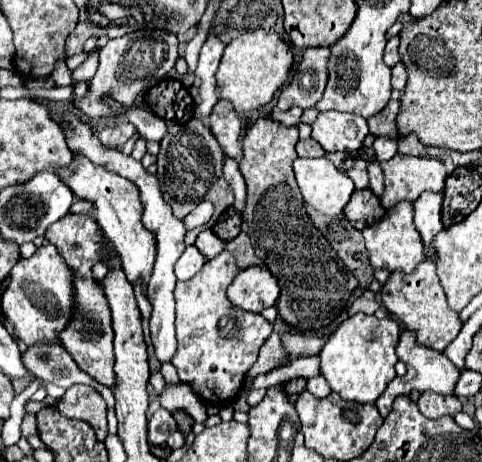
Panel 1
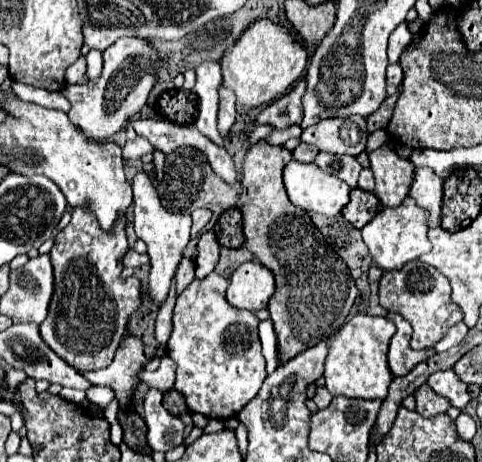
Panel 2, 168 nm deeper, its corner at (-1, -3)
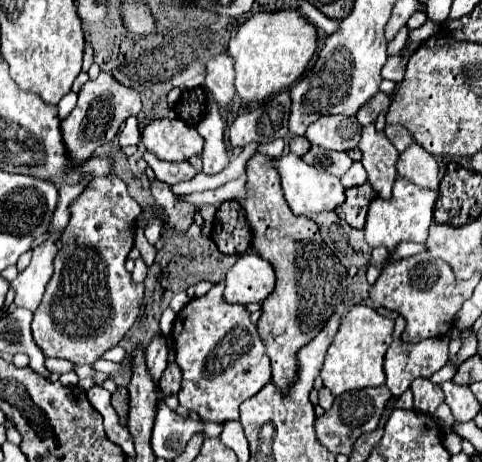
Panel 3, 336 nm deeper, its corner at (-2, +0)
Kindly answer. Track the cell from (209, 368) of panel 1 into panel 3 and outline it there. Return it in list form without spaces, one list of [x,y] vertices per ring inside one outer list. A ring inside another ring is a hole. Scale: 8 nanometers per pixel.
[[[224,283],[212,285],[212,289],[198,297],[188,301],[188,305],[176,315],[174,321],[174,345],[176,345],[176,363],[182,369],[182,387],[178,391],[178,401],[188,411],[196,411],[200,419],[204,421],[238,421],[240,405],[254,397],[266,383],[270,383],[270,359],[266,357],[266,349],[258,337],[256,325],[250,321],[250,313],[244,305],[230,305],[222,297]]]

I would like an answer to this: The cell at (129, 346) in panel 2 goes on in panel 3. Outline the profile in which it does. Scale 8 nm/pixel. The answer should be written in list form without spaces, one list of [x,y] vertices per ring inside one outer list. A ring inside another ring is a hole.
[[[46,359],[46,367],[50,369],[50,373],[66,373],[72,369],[72,363],[70,361],[64,361],[64,359]]]

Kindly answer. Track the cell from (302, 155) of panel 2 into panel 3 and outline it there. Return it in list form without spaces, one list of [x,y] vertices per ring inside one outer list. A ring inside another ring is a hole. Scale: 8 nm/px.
[[[292,137],[290,143],[288,143],[288,147],[290,147],[292,153],[296,153],[298,157],[302,157],[310,149],[310,141],[306,137]]]

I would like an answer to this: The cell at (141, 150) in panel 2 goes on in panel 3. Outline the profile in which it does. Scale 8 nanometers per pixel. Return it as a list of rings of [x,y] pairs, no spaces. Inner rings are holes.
[[[148,151],[144,153],[144,161],[152,167],[152,171],[156,173],[156,179],[162,181],[162,183],[168,183],[168,185],[174,185],[174,183],[180,183],[180,181],[190,181],[192,175],[196,175],[198,171],[192,169],[192,165],[188,161],[182,161],[182,163],[170,163],[170,161],[158,161],[158,157],[150,155]]]

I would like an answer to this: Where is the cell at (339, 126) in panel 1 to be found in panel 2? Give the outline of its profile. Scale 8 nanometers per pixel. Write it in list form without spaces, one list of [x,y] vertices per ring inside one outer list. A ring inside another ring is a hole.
[[[349,116],[349,118],[319,120],[317,124],[303,130],[301,140],[329,154],[357,156],[365,150],[367,140],[365,118]]]

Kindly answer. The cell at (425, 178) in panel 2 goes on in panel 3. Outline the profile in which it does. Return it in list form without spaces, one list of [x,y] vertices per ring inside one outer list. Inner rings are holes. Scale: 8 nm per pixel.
[[[412,143],[406,151],[400,153],[400,157],[396,161],[396,171],[400,177],[406,177],[426,189],[436,191],[440,185],[438,163],[436,163],[434,155],[430,155],[418,143]]]

